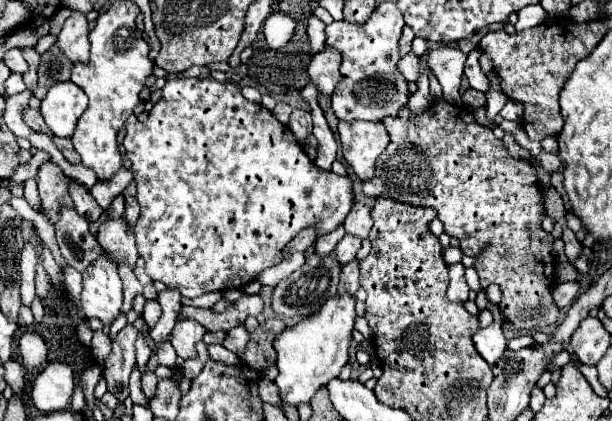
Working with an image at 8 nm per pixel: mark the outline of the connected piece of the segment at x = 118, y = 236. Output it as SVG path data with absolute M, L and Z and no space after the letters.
M119 218L119 220L107 220L101 226L101 230L97 234L97 240L103 246L103 250L109 252L119 264L119 276L123 280L123 306L121 306L121 312L129 312L131 306L133 306L133 298L143 292L143 284L133 274L135 262L139 258L137 248L135 248L135 238L127 230L125 220Z

